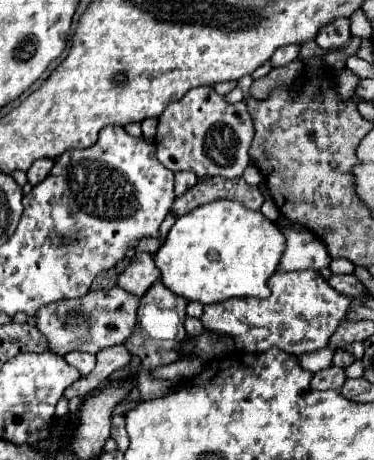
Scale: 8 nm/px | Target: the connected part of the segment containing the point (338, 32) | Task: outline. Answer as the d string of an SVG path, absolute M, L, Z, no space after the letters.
M339 18L337 22L331 22L329 26L325 26L325 30L321 30L321 34L317 34L315 42L319 44L319 48L329 52L329 50L337 50L337 48L345 46L349 42L349 38L351 38L349 18Z

